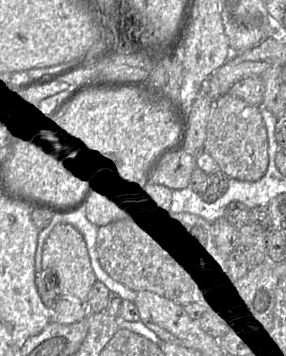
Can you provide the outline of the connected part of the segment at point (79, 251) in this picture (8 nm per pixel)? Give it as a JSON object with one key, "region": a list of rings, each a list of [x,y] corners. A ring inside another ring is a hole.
{"region":[[[60,223],[46,239],[42,253],[42,268],[45,274],[54,275],[63,297],[88,301],[94,284],[98,281],[93,271],[88,248],[83,234],[69,223]]]}

